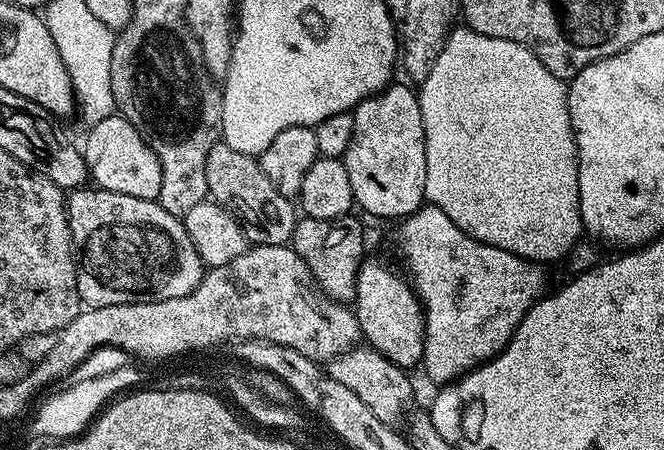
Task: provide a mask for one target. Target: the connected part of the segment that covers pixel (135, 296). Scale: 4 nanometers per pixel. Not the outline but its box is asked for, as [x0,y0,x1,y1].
[66,186,206,307]

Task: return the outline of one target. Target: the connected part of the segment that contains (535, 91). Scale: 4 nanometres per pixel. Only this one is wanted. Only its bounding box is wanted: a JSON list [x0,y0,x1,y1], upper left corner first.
[419,26,582,262]

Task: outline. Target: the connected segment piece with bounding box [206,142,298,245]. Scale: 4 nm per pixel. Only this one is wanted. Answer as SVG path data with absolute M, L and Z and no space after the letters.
M218 142L206 154L206 186L208 196L223 208L227 208L246 229L253 245L288 244L294 234L298 208L266 178L259 159L234 150L226 143Z

